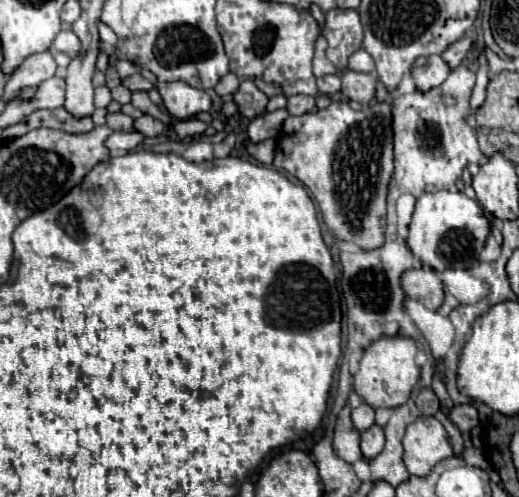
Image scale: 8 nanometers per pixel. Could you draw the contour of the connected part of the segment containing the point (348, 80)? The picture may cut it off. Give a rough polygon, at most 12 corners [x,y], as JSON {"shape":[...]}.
{"shape":[[354,70],[342,74],[342,94],[368,104],[374,98],[374,74]]}

